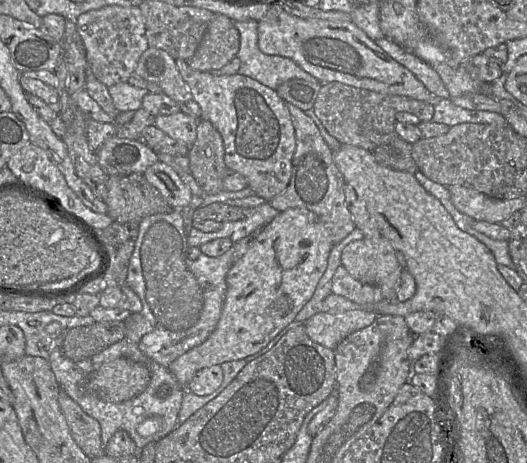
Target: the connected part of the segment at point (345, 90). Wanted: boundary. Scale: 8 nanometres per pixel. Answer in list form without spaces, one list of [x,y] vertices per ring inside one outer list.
[[[340,82],[322,84],[313,107],[328,133],[341,145],[351,145],[370,151],[377,161],[394,170],[415,174],[418,169],[412,157],[412,145],[395,131],[395,115],[409,112],[421,122],[432,121],[434,105],[406,96],[389,95],[356,88]]]

